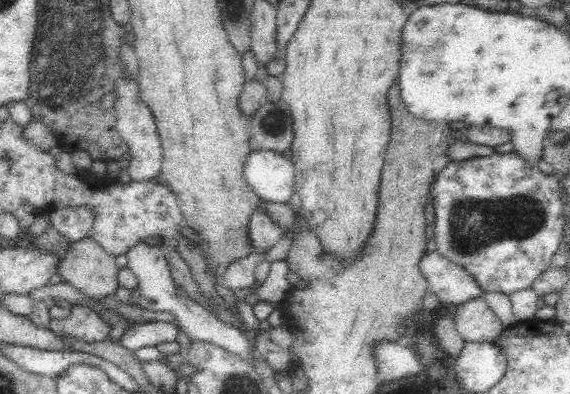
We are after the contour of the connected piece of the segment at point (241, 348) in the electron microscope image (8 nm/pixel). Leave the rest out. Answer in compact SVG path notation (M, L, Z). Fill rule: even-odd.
M150 241L137 242L125 252L127 267L138 279L138 288L143 295L142 307L151 311L171 312L180 321L181 329L192 340L209 341L229 352L233 352L250 363L250 348L247 339L232 325L218 320L216 314L209 312L200 305L193 303L187 296L182 295L175 287L171 277L168 262L161 246Z

